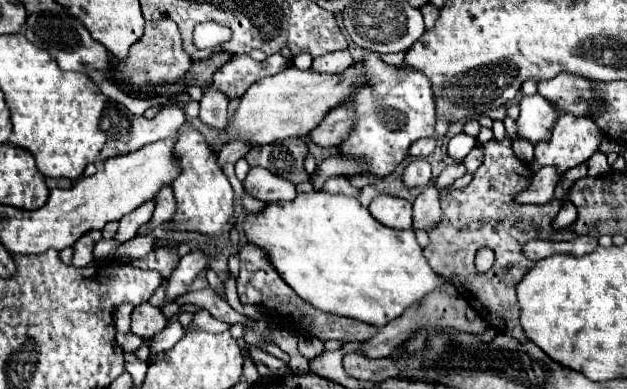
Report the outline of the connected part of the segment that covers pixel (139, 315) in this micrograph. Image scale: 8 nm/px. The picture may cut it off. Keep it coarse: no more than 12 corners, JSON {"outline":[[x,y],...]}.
{"outline":[[150,303],[132,311],[132,333],[148,339],[166,327]]}

